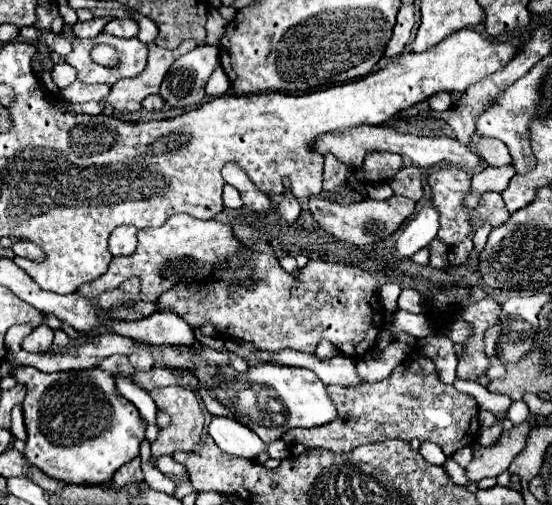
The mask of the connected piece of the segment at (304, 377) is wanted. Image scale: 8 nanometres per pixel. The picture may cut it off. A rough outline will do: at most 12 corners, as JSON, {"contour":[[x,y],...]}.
{"contour":[[192,369],[212,417],[264,443],[336,419],[312,371]]}

